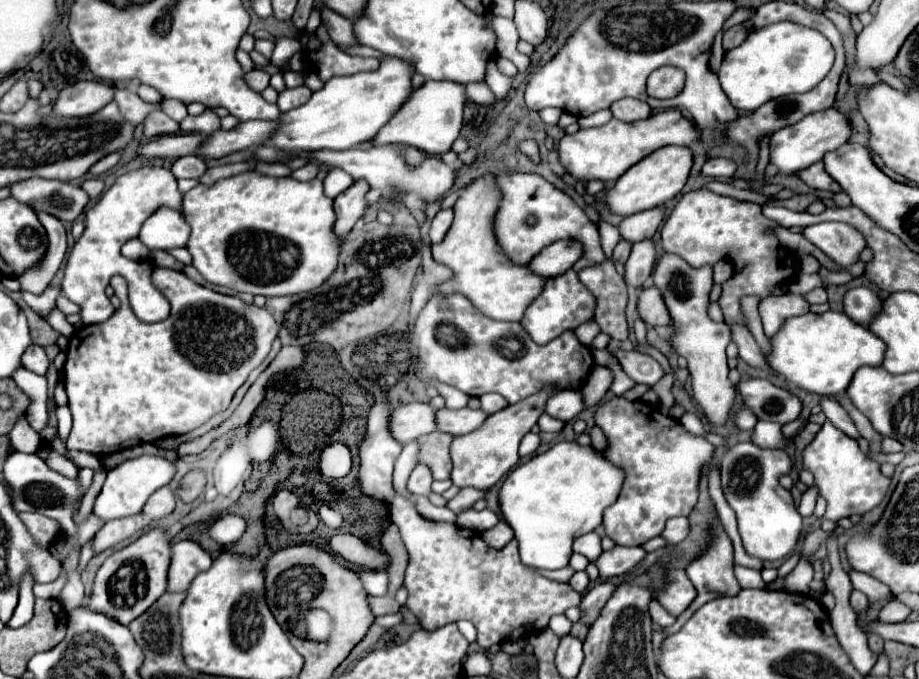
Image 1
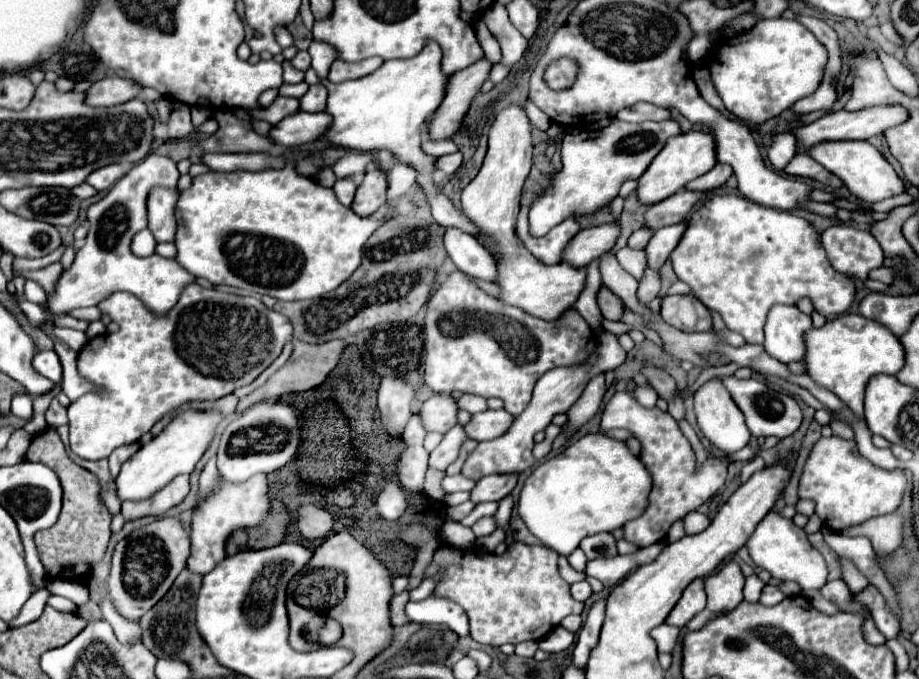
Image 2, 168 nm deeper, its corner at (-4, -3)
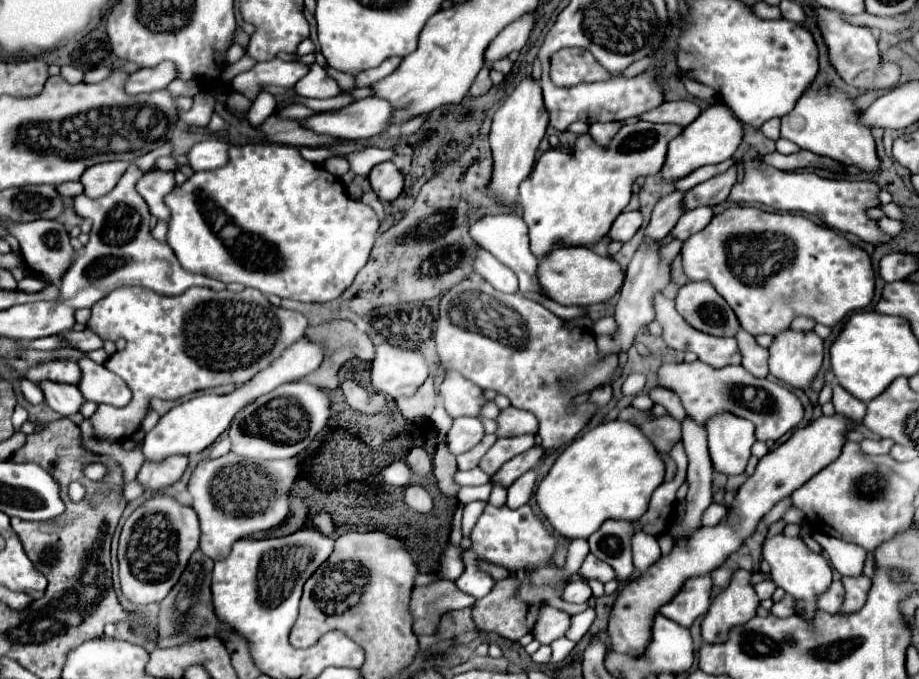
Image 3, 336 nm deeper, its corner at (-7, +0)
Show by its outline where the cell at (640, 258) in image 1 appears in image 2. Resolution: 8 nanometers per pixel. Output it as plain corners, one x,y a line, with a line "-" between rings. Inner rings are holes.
685,221
677,223
677,225
671,225
671,227
657,229
653,239
645,247
645,251
647,251
647,265
653,267
653,269
661,269
661,265
667,261
671,251
679,245
685,229
687,229

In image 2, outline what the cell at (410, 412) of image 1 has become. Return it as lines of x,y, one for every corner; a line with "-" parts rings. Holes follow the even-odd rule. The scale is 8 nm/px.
435,393
431,399
427,399
421,405
421,419
427,427
427,431
439,431
439,433
447,433
451,427
457,425
457,399
451,395
439,395

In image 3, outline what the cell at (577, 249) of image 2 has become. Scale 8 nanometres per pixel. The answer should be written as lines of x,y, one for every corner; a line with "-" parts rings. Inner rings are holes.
638,210
636,212
622,212
614,220
614,224
608,232
608,238
614,242
628,242
640,226
642,226
642,214

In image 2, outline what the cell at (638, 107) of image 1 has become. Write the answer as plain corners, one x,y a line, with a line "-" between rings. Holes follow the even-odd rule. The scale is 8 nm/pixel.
637,103
629,109
617,113
617,119
627,123
643,123
643,121
667,121
671,119
671,111
651,105
651,103

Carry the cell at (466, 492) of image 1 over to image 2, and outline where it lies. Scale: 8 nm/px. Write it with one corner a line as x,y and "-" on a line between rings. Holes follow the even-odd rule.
503,473
503,475
487,475
481,481
477,481
475,489
471,491
471,501
473,503
483,503
483,501
501,501
505,495
513,491
517,485
519,475

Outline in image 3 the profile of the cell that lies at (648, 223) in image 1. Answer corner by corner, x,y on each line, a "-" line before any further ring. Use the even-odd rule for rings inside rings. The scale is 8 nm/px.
732,166
732,170
718,174
710,180
706,180
704,184
698,184
696,188
688,190
684,194
684,210
694,210
698,206
716,206
720,202
724,202
730,194
730,188
736,182
736,166

